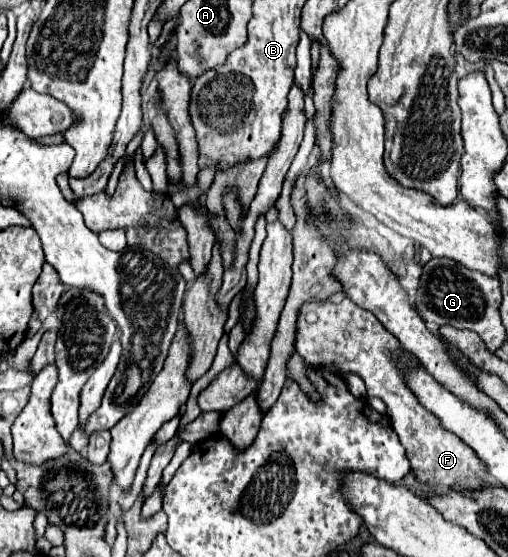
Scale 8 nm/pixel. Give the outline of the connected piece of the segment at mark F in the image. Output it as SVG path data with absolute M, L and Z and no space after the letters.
M344 299L342 303L334 305L334 303L308 303L302 307L302 313L298 317L298 331L296 331L296 351L300 353L300 357L314 365L336 365L340 375L344 377L348 371L358 373L368 389L368 397L380 397L386 405L388 405L388 419L392 419L392 427L400 437L400 443L406 449L406 455L410 459L412 465L412 473L416 475L416 479L420 483L428 483L428 473L430 477L444 489L454 489L454 491L478 491L480 487L488 485L484 481L484 477L488 475L488 469L484 467L484 463L480 461L480 457L464 443L460 441L460 437L456 437L454 433L446 431L440 425L440 419L430 413L426 407L420 407L420 401L416 399L416 395L412 393L412 389L408 389L408 383L404 381L406 377L406 367L416 367L418 359L406 351L404 347L400 347L400 341L388 333L382 323L370 313L370 311L362 311L362 307L356 307L356 303L352 303L352 299Z

